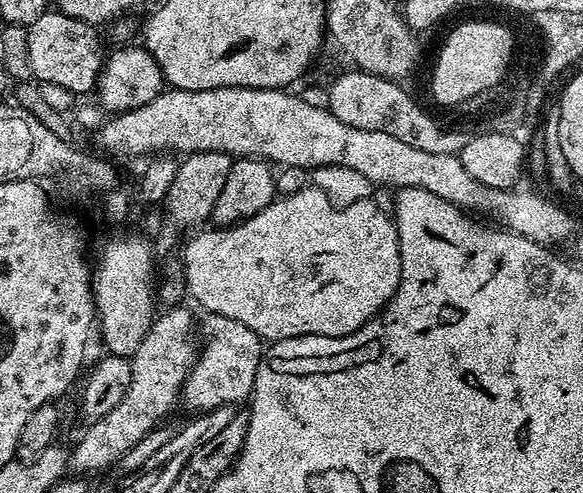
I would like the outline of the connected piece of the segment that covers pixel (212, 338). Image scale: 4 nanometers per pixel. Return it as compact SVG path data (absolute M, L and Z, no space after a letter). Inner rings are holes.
M212 314L204 317L206 320L199 324L199 332L205 335L205 345L200 345L199 351L194 359L193 367L189 373L185 375L185 384L181 388L179 397L182 405L186 404L190 408L190 413L198 414L215 410L219 406L227 406L228 404L240 405L242 402L248 401L253 395L253 383L255 382L255 374L257 367L263 355L263 341L261 337L255 334L255 330L251 330L247 326L243 326L243 322L235 322L226 316L215 316Z

